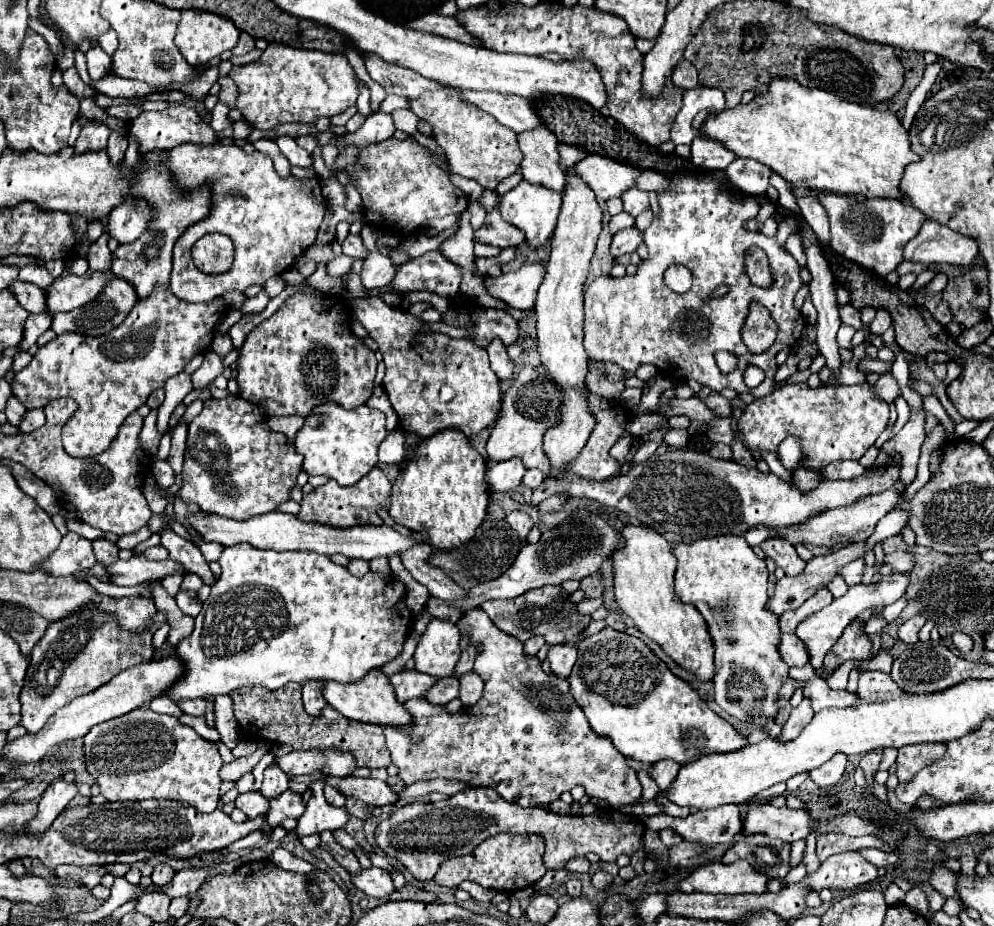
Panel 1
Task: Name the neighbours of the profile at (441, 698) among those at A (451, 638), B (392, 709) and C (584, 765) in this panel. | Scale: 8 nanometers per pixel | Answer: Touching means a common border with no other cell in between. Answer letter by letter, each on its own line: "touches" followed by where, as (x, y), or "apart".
A: touches (444, 677)
B: apart
C: touches (432, 702)

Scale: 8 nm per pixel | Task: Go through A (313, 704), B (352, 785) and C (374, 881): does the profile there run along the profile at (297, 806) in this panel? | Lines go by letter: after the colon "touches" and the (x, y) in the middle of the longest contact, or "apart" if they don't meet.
A: apart
B: apart
C: apart

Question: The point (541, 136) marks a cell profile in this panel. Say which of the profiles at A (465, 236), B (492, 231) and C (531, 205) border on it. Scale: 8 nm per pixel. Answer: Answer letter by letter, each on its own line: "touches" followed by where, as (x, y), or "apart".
A: apart
B: apart
C: touches (542, 186)

